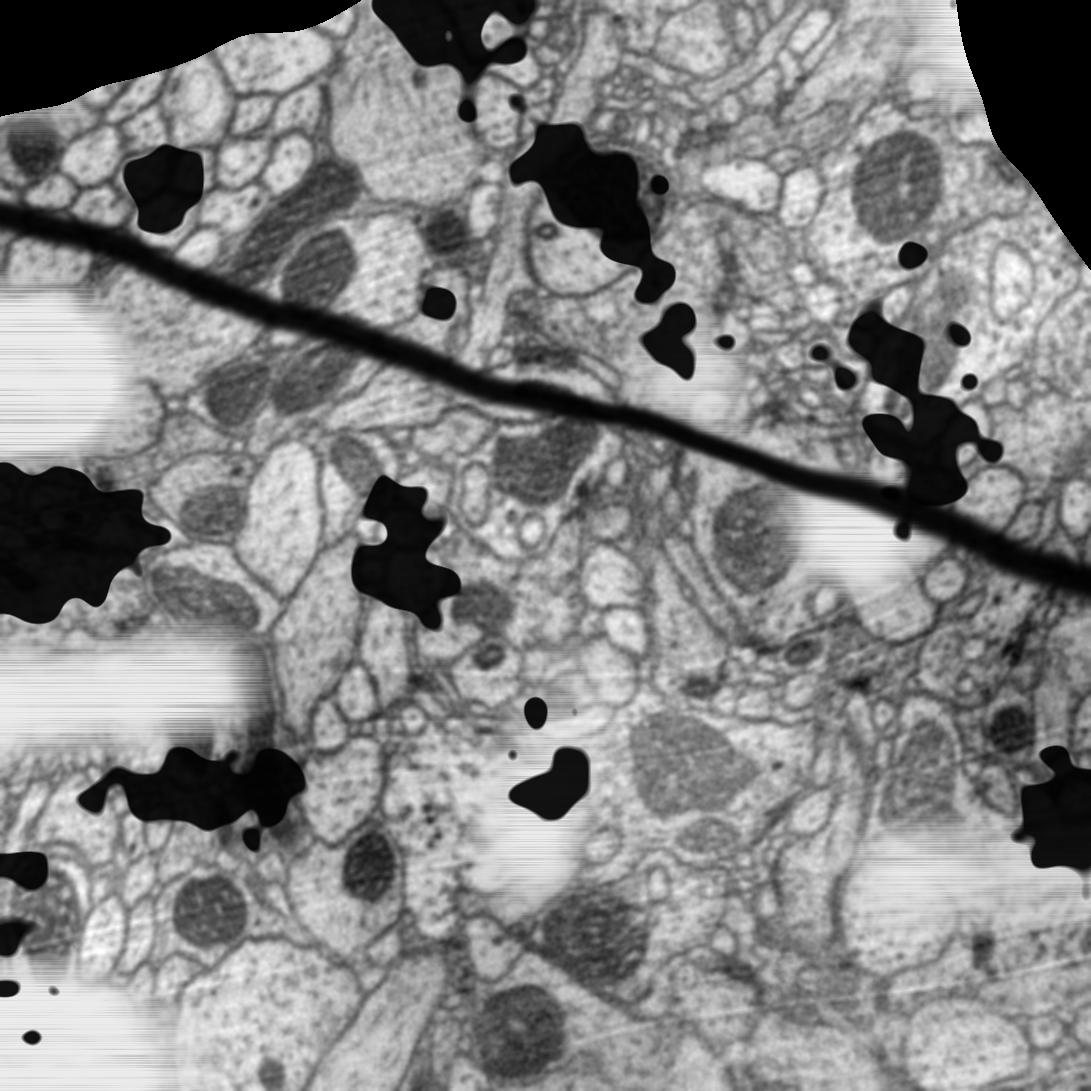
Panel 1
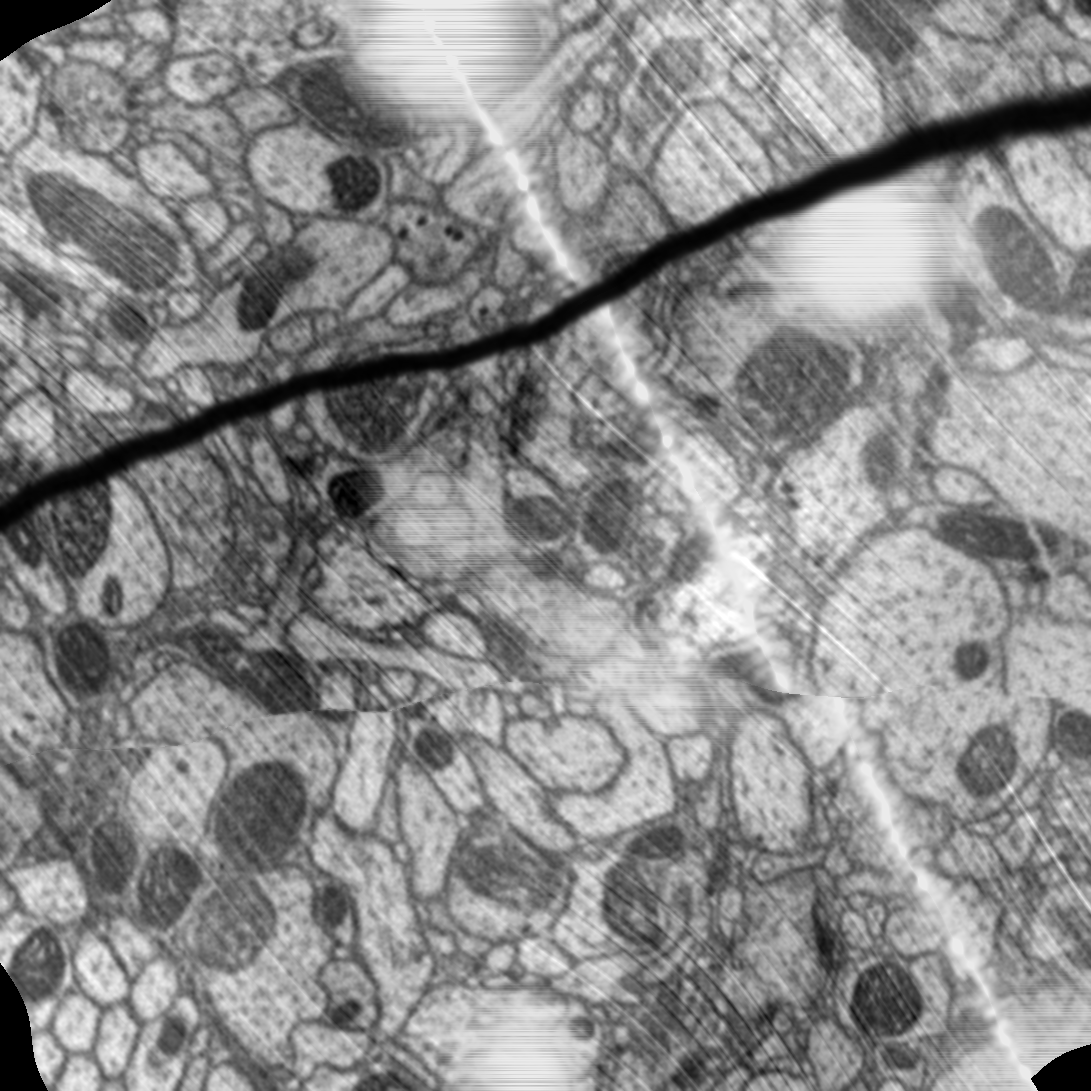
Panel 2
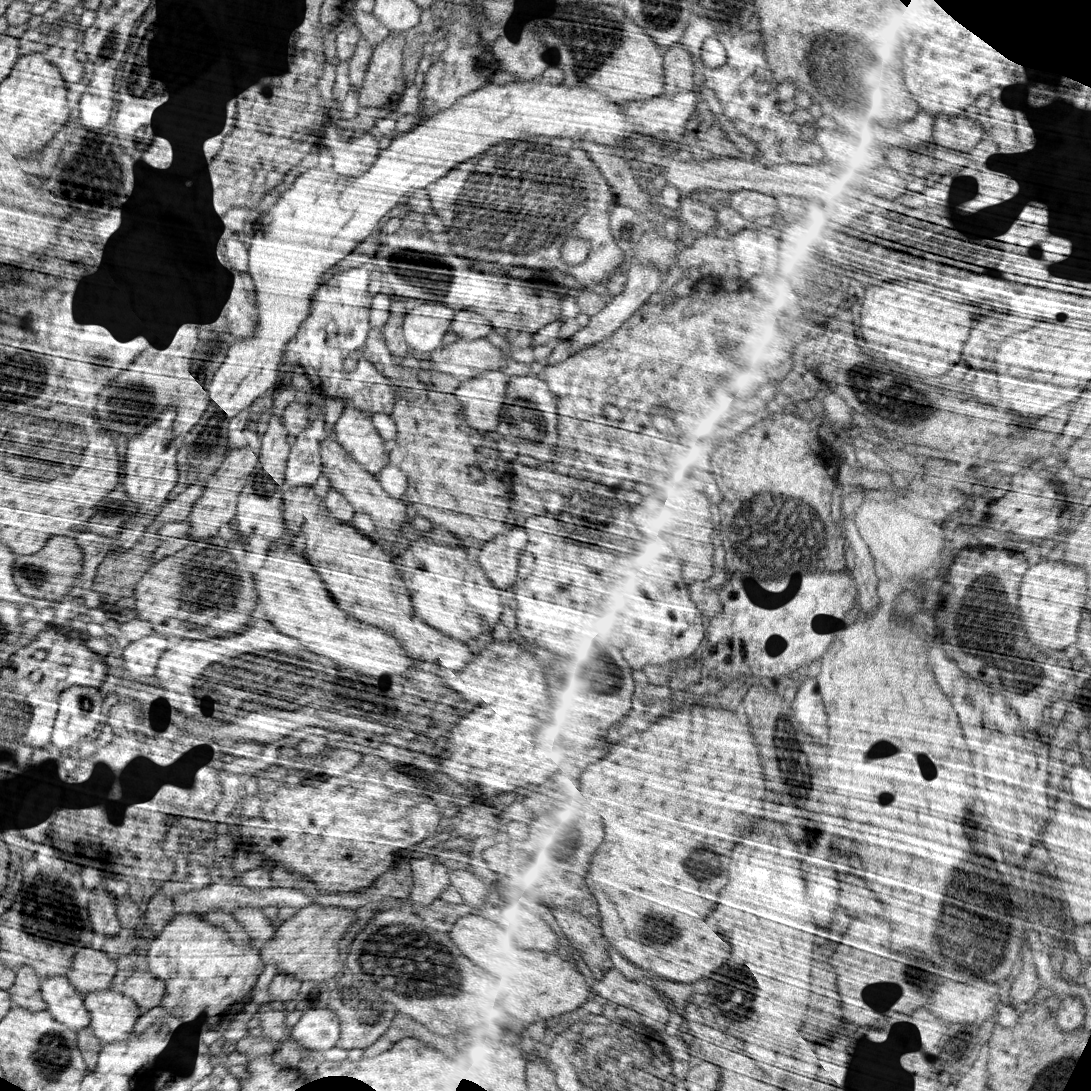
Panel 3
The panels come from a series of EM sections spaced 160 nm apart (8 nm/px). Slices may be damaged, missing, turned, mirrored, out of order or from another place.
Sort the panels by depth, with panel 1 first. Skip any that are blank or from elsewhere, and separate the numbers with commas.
1, 3, 2

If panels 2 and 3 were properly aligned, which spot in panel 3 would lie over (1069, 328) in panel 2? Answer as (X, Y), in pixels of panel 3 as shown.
(967, 686)

